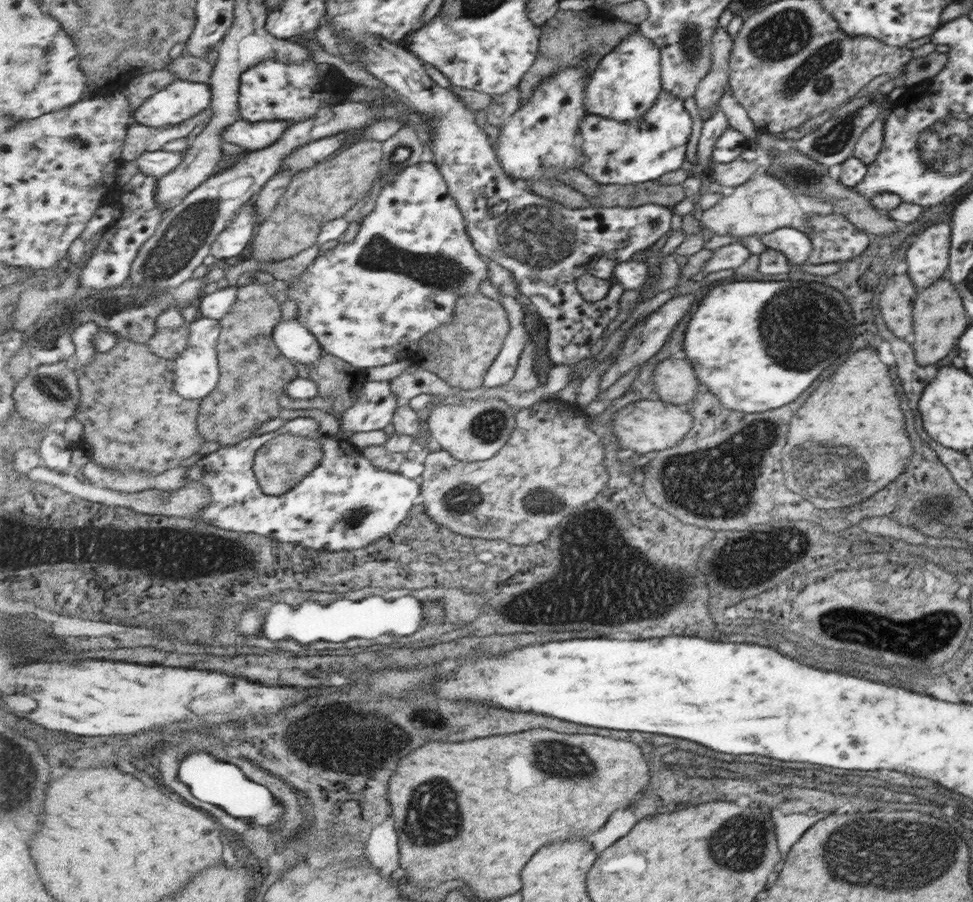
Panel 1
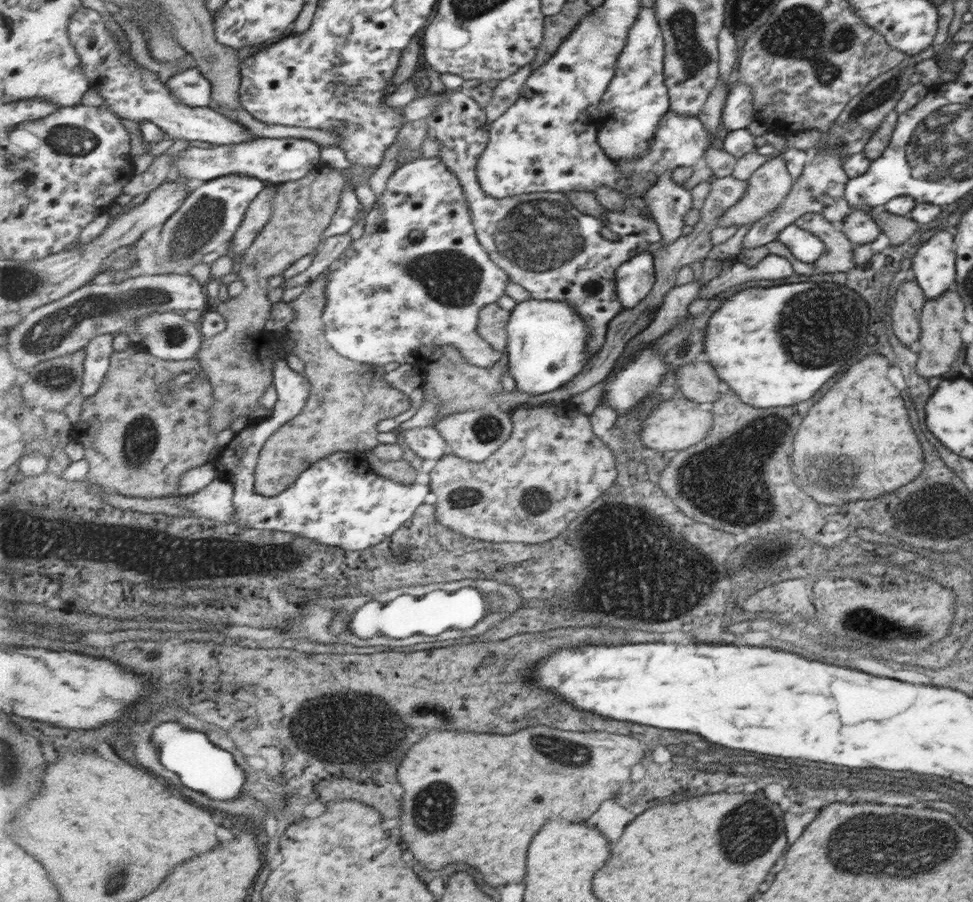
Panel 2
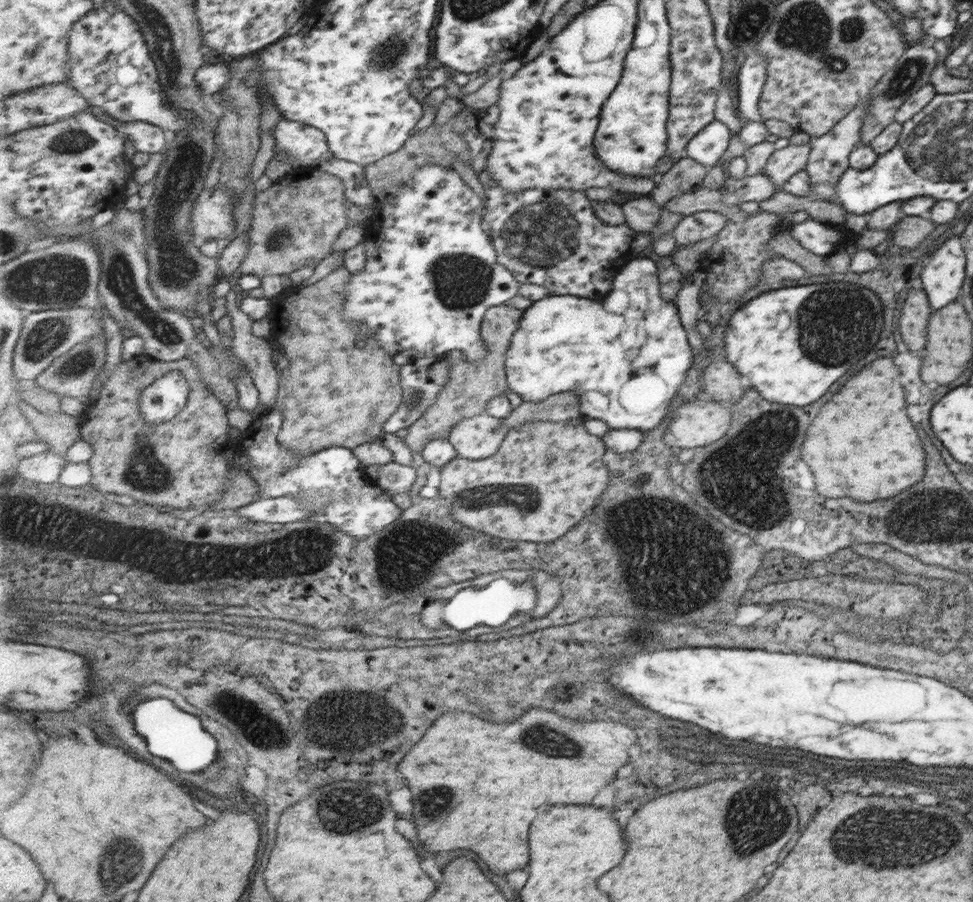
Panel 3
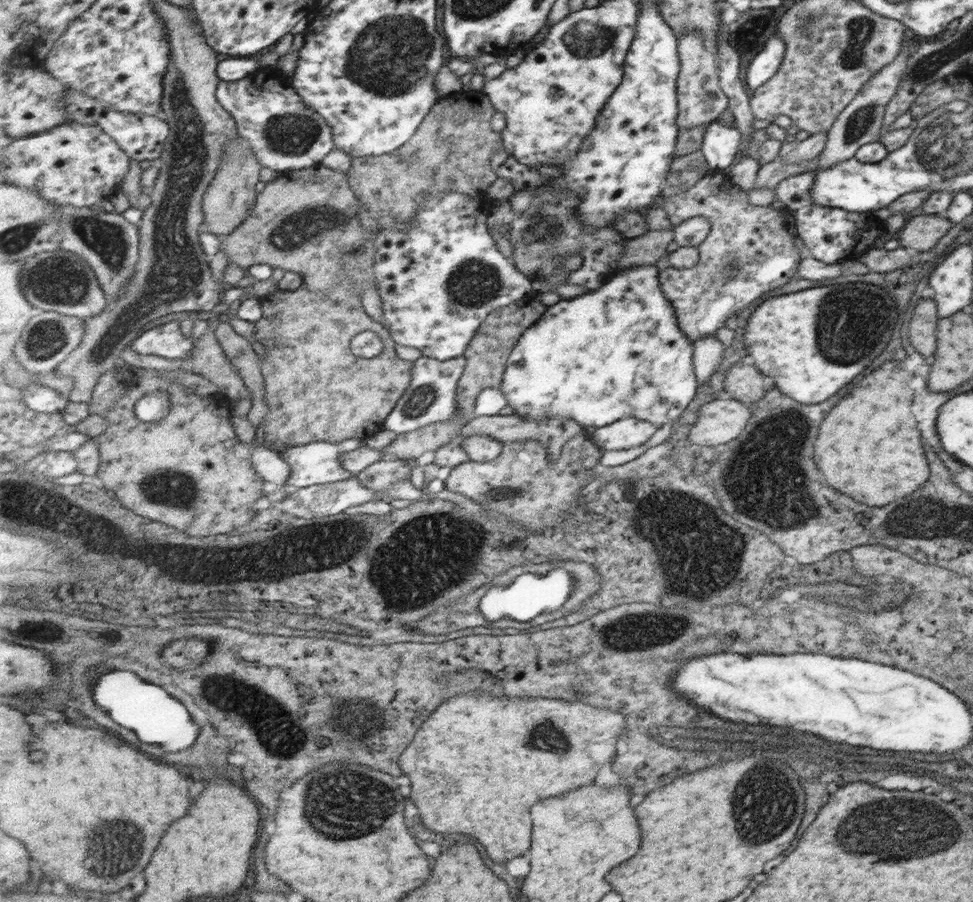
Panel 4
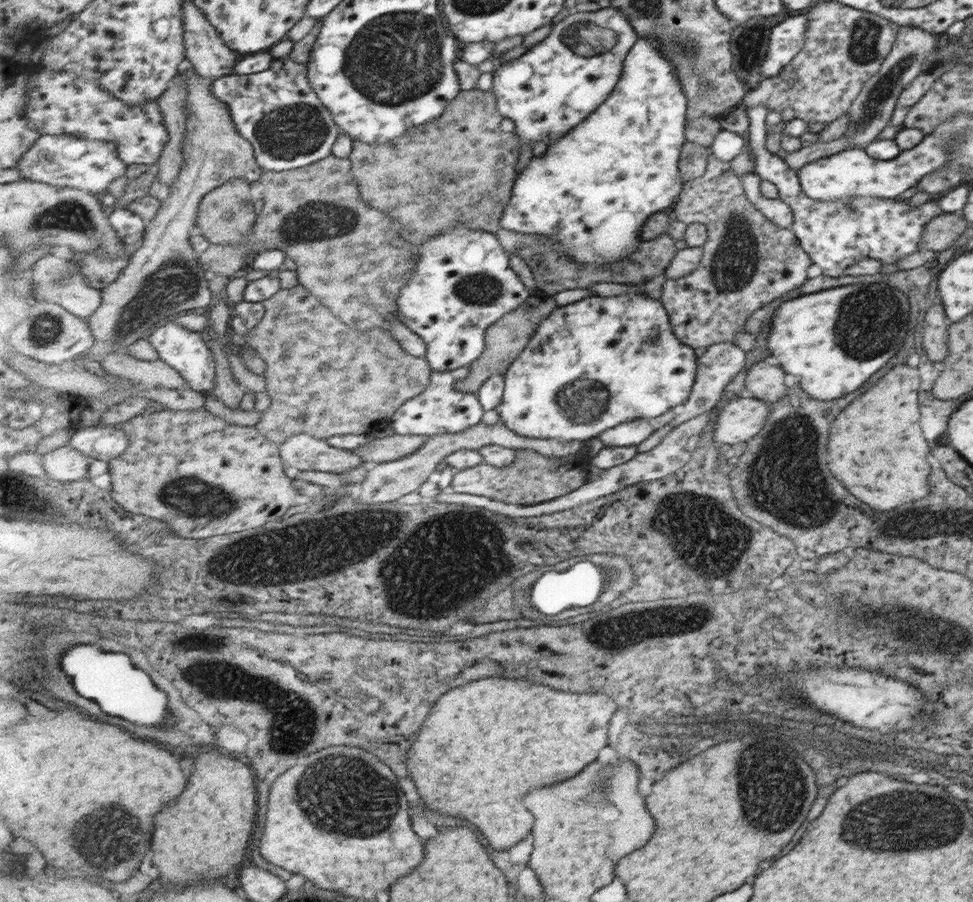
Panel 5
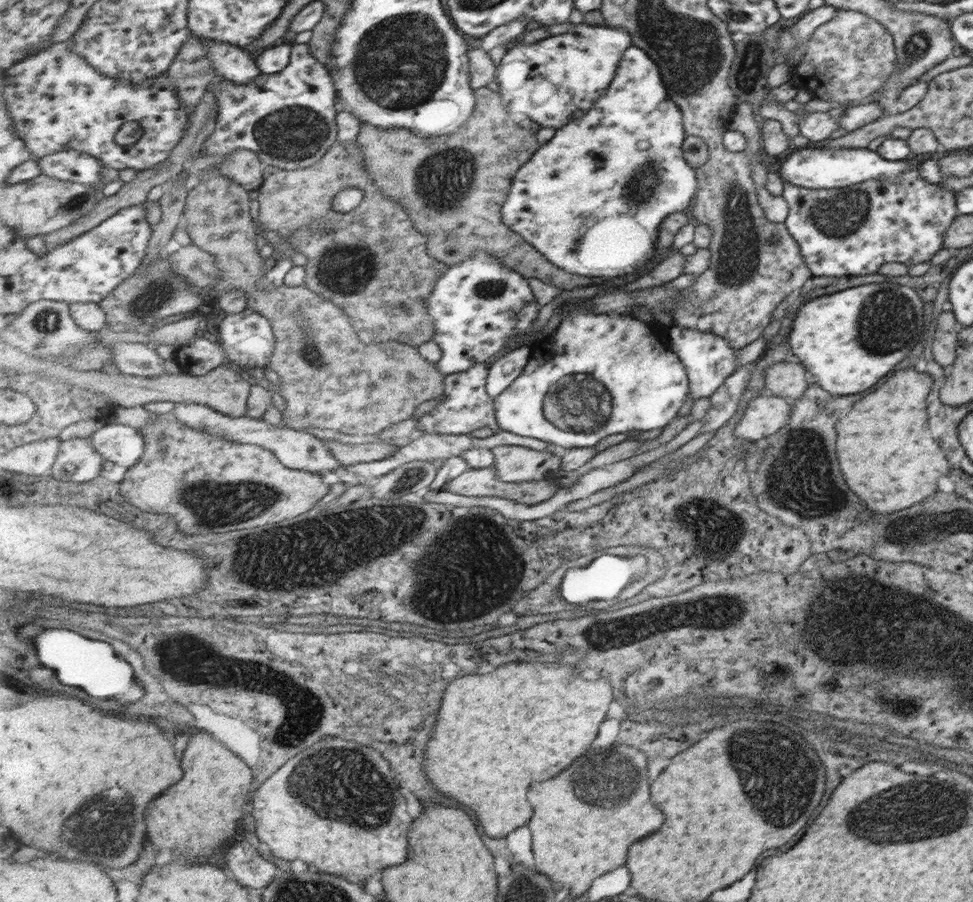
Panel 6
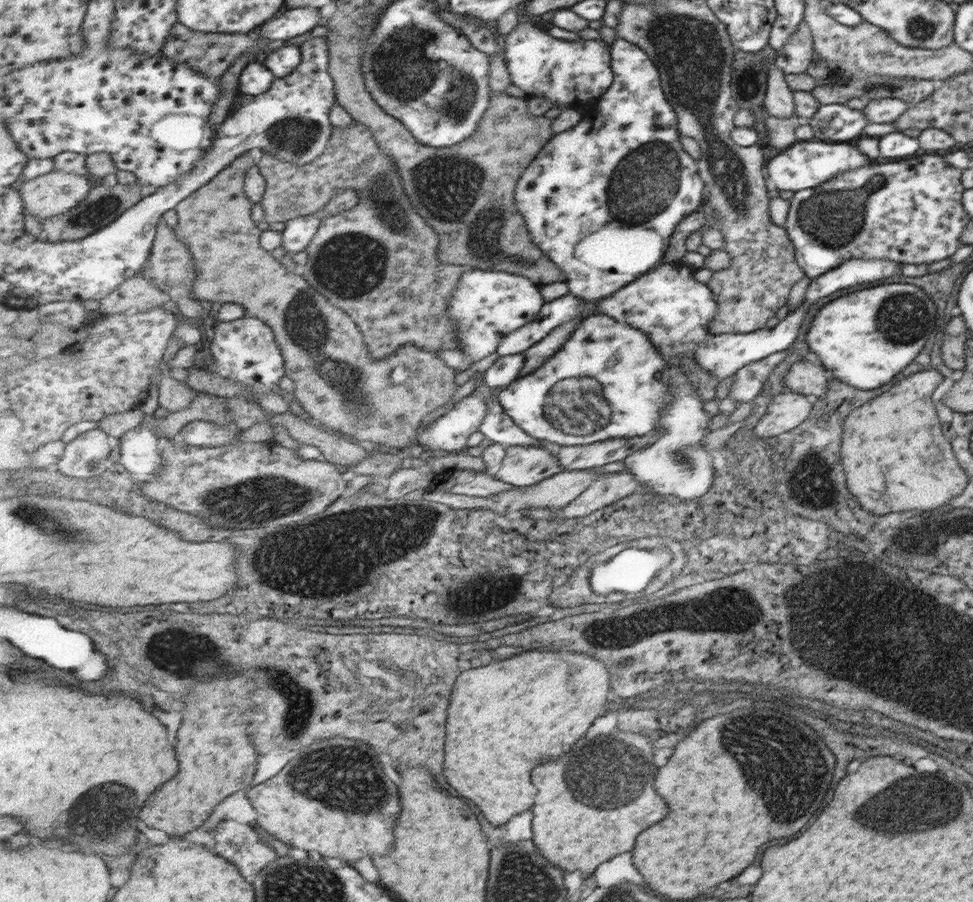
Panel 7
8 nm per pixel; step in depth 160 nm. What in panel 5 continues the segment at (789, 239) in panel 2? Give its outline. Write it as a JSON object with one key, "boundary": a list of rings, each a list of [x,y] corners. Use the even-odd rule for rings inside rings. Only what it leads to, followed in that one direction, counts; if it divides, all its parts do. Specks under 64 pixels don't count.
{"boundary":[[[761,103],[745,108],[749,121],[744,134],[746,148],[754,158],[752,172],[760,180],[767,180],[775,185],[778,198],[793,212],[790,229],[796,234],[801,248],[821,269],[823,276],[841,277],[845,268],[861,259],[872,258],[883,264],[895,262],[919,250],[916,244],[922,236],[924,224],[943,214],[938,208],[937,199],[919,206],[907,205],[907,199],[875,198],[873,196],[852,196],[841,200],[821,202],[802,193],[801,182],[795,170],[791,170],[783,159],[772,155],[766,146],[767,126],[764,124],[768,113]]]}

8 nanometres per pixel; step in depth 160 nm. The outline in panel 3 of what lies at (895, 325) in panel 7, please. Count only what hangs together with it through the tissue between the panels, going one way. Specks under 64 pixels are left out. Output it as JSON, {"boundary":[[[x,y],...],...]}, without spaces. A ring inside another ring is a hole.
{"boundary":[[[832,280],[821,281],[817,284],[787,286],[782,289],[768,290],[766,293],[758,294],[743,305],[738,306],[728,320],[726,329],[723,331],[723,350],[725,351],[726,362],[731,364],[741,376],[747,378],[750,388],[761,394],[765,400],[776,402],[777,404],[789,404],[789,406],[805,406],[805,404],[817,400],[819,396],[823,396],[829,386],[833,386],[855,362],[859,362],[873,348],[873,344],[877,342],[877,338],[881,334],[881,325],[883,324],[881,316],[883,308],[878,300],[879,298],[874,292],[867,287],[843,281],[833,282]]]}

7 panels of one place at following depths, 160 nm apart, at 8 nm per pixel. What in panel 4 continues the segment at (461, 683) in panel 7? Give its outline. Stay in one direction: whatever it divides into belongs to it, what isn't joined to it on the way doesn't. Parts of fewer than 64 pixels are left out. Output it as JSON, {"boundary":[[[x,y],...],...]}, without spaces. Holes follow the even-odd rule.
{"boundary":[[[478,689],[452,697],[436,708],[401,754],[400,768],[413,780],[411,800],[417,804],[429,830],[439,832],[441,826],[453,834],[477,838],[487,848],[491,860],[503,864],[523,856],[531,848],[533,804],[593,784],[600,770],[613,761],[617,742],[624,739],[625,720],[618,710],[585,702],[542,696],[495,697],[481,695]],[[537,738],[551,740],[551,746],[537,746]]]}

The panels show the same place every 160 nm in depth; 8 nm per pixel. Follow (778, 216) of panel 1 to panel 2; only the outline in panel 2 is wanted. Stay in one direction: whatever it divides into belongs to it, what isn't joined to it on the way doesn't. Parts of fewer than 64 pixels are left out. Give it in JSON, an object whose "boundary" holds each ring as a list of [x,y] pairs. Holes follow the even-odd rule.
{"boundary":[[[772,154],[770,158],[751,173],[751,176],[746,180],[744,193],[740,196],[740,199],[722,212],[716,224],[727,228],[727,226],[741,227],[744,224],[755,222],[778,207],[790,192],[792,183],[793,179],[786,169],[784,160],[780,156]],[[819,213],[800,214],[791,223],[819,237],[823,247],[826,248],[822,256],[812,262],[818,274],[845,272],[856,266],[851,261],[856,245],[849,242],[840,229],[834,227],[823,215]]]}

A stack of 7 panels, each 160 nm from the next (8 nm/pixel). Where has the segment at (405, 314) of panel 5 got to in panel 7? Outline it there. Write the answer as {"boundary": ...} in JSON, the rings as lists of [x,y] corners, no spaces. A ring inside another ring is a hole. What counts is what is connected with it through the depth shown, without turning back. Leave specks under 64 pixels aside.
{"boundary":[[[473,268],[473,272],[465,269],[448,302],[448,313],[452,324],[458,328],[460,349],[473,361],[483,360],[498,352],[504,336],[520,330],[534,321],[546,305],[541,285],[526,275],[518,275],[509,271],[491,271]]]}

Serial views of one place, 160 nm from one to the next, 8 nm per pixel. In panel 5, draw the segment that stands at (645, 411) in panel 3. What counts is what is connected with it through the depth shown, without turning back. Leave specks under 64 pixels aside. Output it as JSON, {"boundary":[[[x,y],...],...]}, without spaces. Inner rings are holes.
{"boundary":[[[641,285],[634,286],[634,289],[622,295],[603,297],[592,295],[557,307],[535,331],[533,338],[529,341],[526,349],[511,363],[505,375],[505,390],[501,404],[496,408],[503,421],[513,432],[521,436],[528,436],[536,439],[559,439],[560,441],[587,441],[627,421],[635,419],[651,420],[660,414],[665,414],[671,408],[677,408],[685,404],[690,396],[695,381],[697,365],[696,350],[687,346],[673,333],[669,325],[667,313],[661,306],[660,301],[650,298],[645,293],[640,293]]]}

